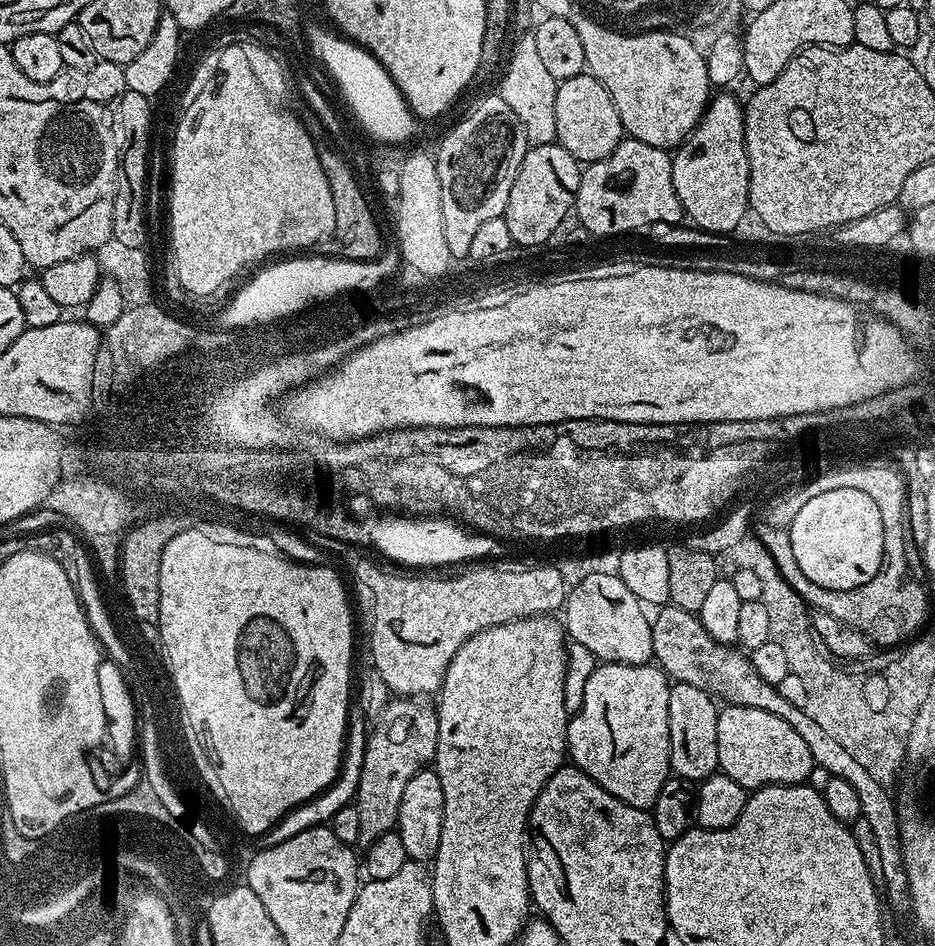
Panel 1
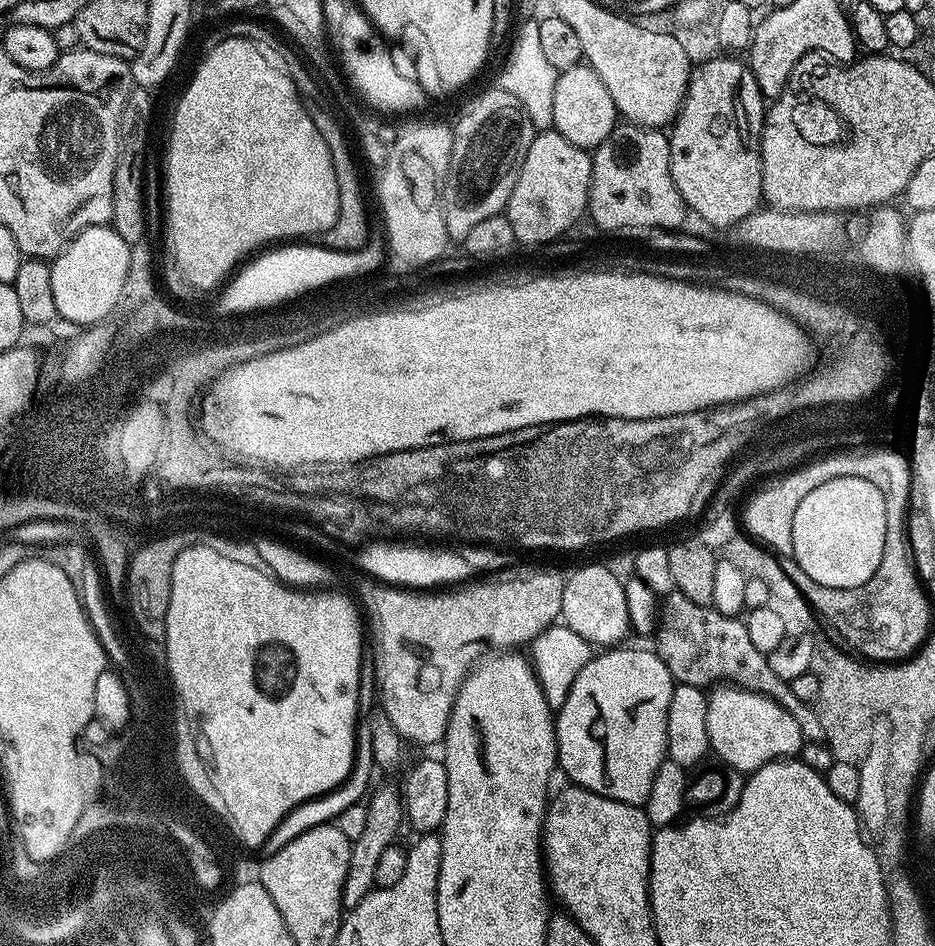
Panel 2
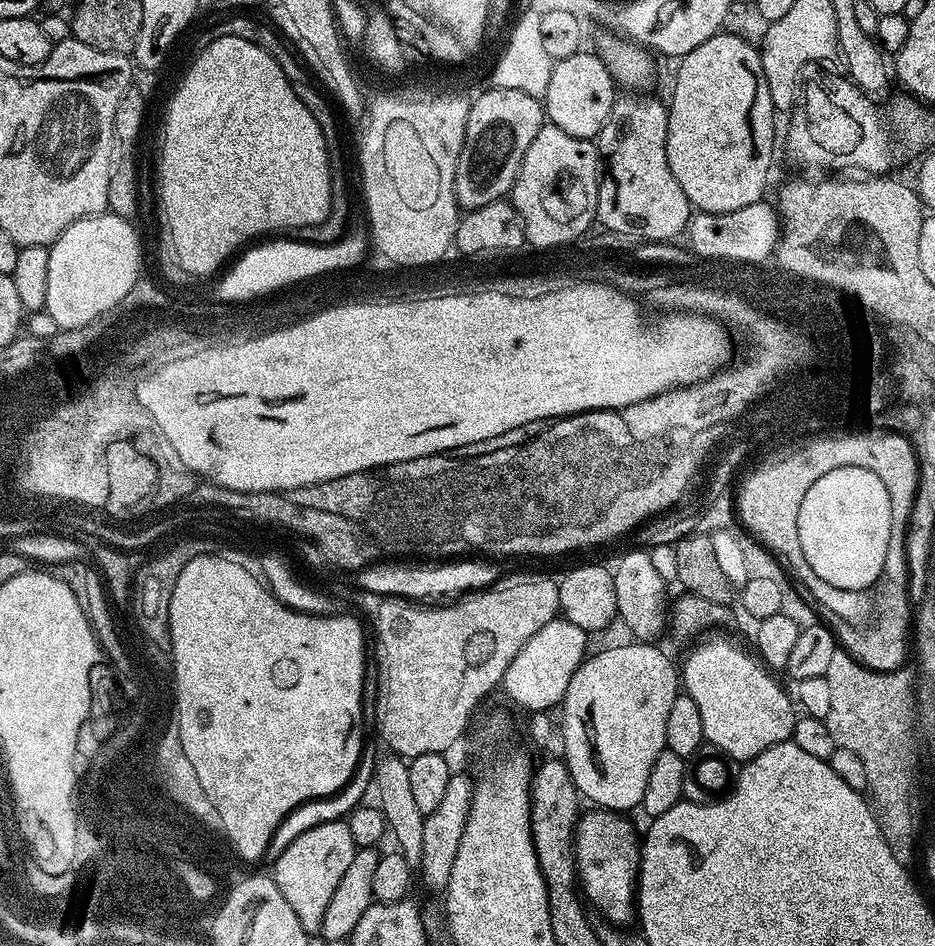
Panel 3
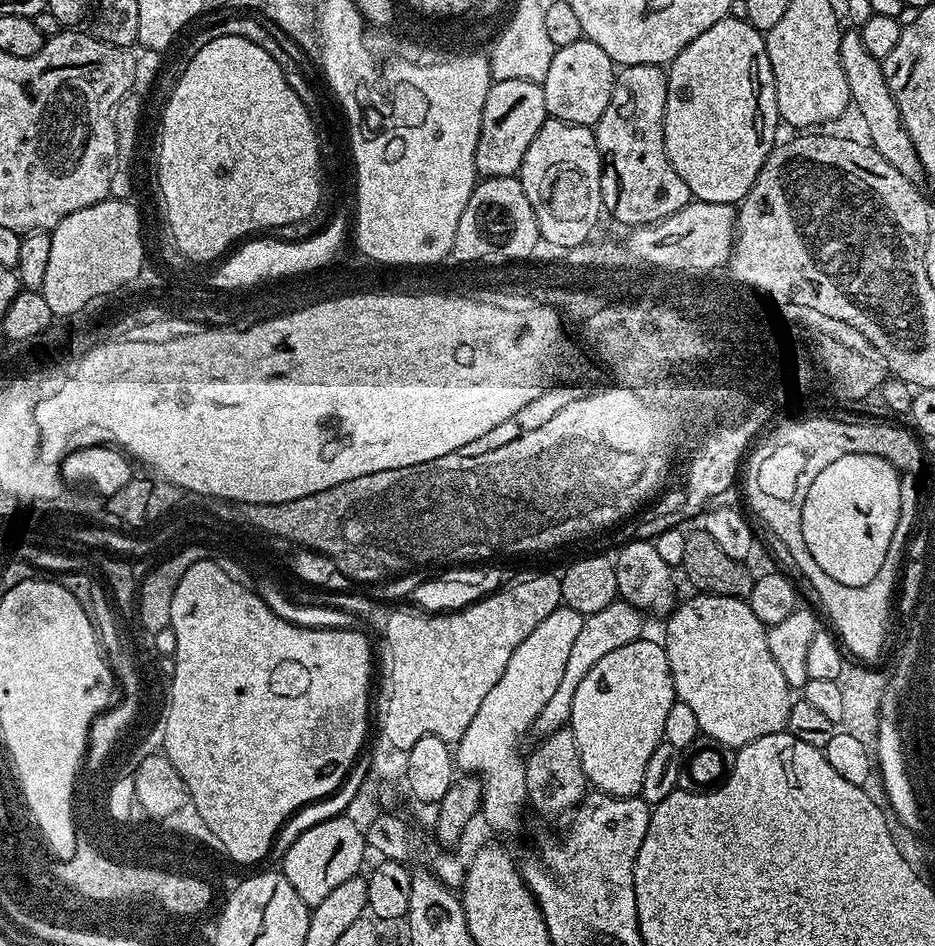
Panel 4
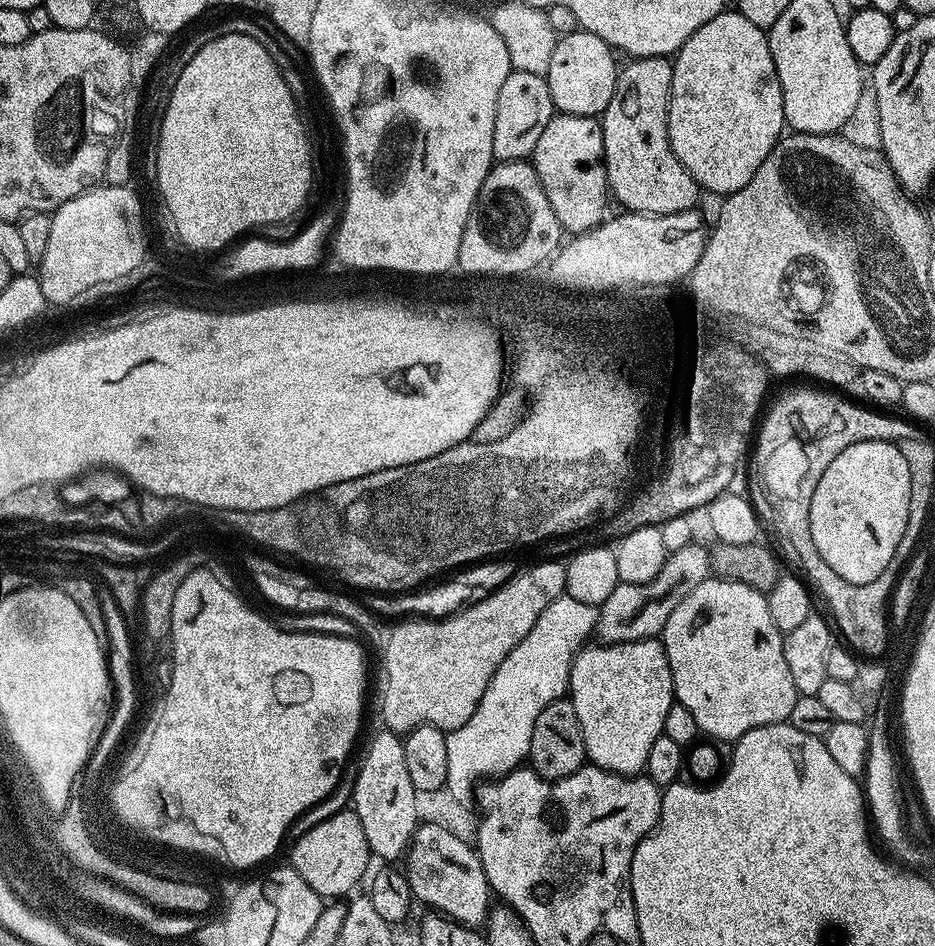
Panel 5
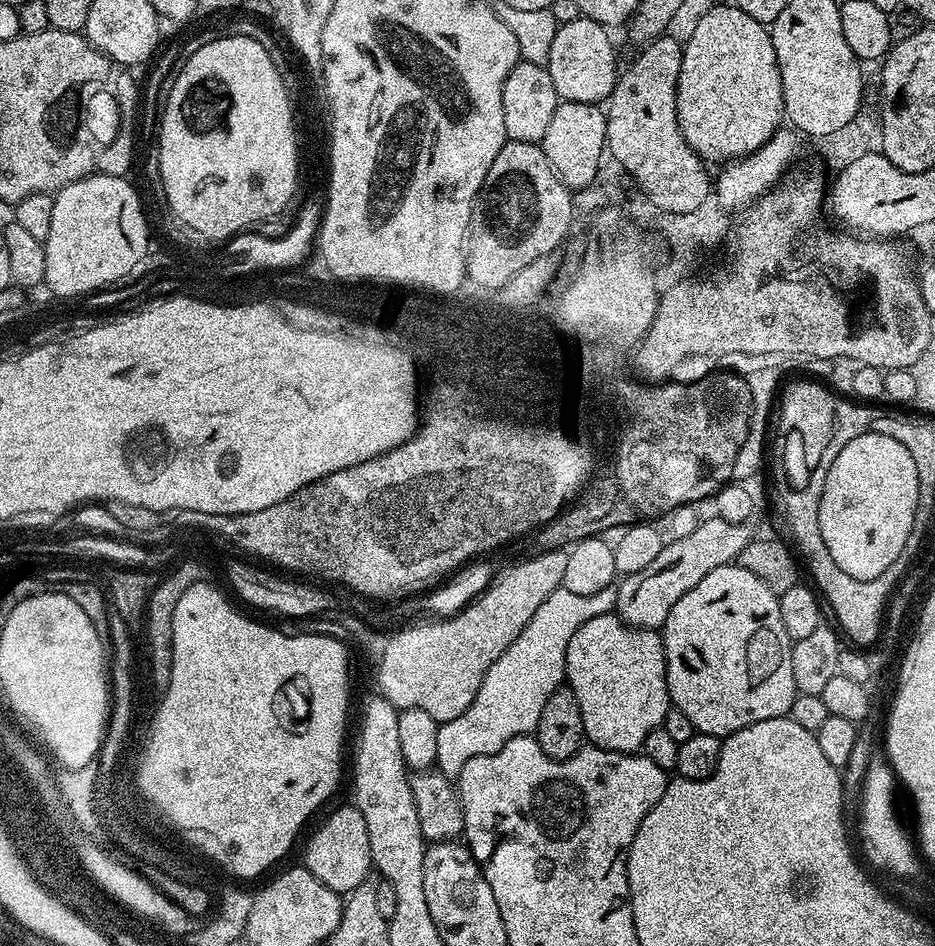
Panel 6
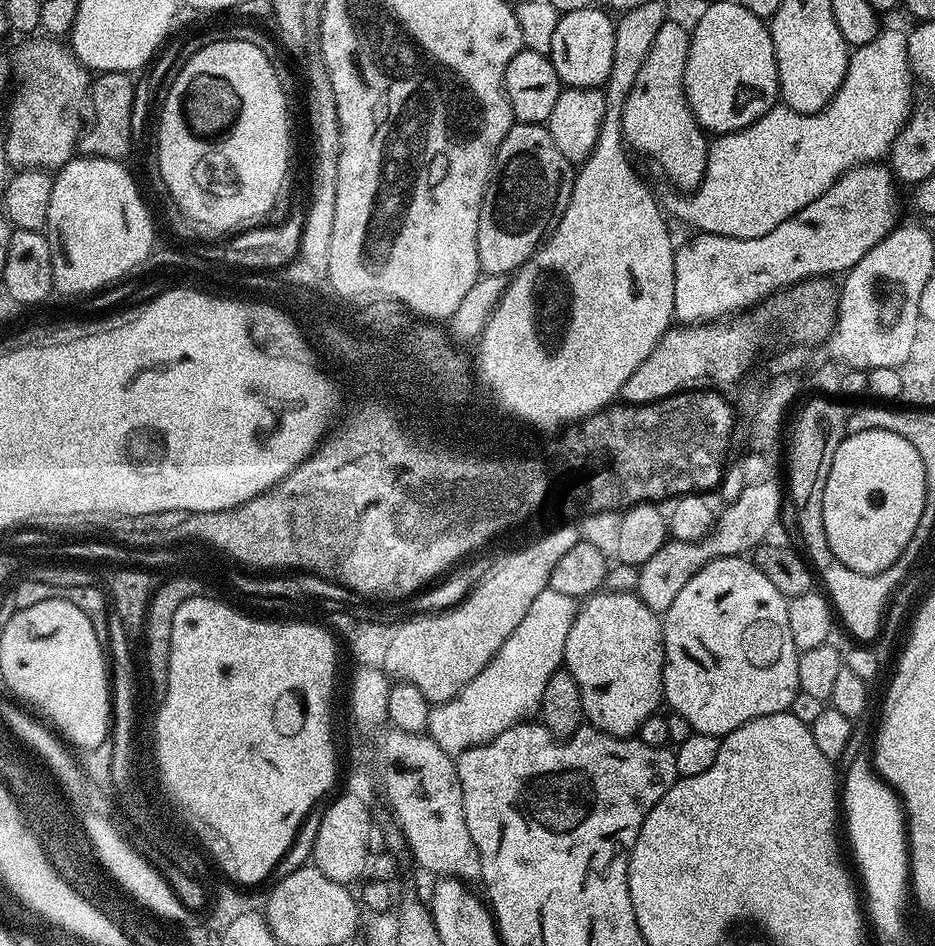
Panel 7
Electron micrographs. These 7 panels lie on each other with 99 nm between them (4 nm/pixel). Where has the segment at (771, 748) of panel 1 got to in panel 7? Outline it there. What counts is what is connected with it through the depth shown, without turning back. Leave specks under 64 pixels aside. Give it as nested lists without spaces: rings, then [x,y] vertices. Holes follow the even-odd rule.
[[[722,556],[718,560],[709,562],[705,568],[699,568],[690,578],[690,582],[686,582],[682,590],[678,590],[678,598],[674,598],[670,610],[663,613],[662,627],[664,630],[664,690],[662,696],[666,704],[669,704],[667,707],[671,711],[682,714],[682,718],[690,722],[693,732],[723,738],[734,730],[738,730],[738,726],[754,718],[789,711],[791,702],[794,701],[796,693],[800,691],[800,683],[798,682],[798,653],[794,646],[794,638],[790,638],[788,600],[776,589],[774,582],[770,582],[770,578],[766,578],[766,574],[762,574],[762,570],[756,568],[751,559],[744,556]]]

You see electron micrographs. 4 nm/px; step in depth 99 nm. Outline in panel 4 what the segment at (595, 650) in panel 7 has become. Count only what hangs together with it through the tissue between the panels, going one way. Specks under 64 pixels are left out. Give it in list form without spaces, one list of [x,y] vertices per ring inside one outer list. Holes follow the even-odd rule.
[[[641,638],[621,646],[619,650],[610,650],[606,658],[594,662],[590,674],[586,674],[586,678],[578,682],[578,690],[574,690],[570,727],[574,742],[578,744],[578,758],[582,758],[582,770],[589,785],[606,796],[640,795],[646,762],[650,762],[650,754],[654,754],[654,750],[662,743],[666,714],[677,700],[664,645],[648,639]]]

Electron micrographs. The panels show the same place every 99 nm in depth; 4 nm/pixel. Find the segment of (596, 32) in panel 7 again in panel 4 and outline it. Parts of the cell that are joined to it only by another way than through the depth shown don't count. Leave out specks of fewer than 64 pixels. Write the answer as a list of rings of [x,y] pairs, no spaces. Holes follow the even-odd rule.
[[[578,38],[570,42],[570,46],[557,48],[554,58],[550,58],[550,70],[546,70],[546,78],[542,81],[549,117],[571,124],[595,126],[610,102],[616,74],[617,69],[606,50],[594,42]]]

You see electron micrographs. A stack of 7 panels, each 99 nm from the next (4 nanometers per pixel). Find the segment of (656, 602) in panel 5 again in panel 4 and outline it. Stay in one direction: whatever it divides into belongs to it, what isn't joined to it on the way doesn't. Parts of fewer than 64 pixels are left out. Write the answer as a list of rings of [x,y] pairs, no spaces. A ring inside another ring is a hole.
[[[617,598],[610,602],[610,606],[602,606],[594,614],[584,618],[582,630],[578,633],[578,638],[574,638],[574,643],[566,661],[566,670],[562,674],[562,682],[558,682],[558,690],[554,690],[554,698],[546,702],[542,714],[538,714],[534,725],[535,731],[540,731],[539,735],[545,737],[560,728],[565,727],[572,719],[572,707],[574,706],[574,690],[578,690],[578,682],[590,674],[594,662],[599,662],[610,654],[610,650],[619,650],[621,646],[626,646],[630,642],[641,639],[644,632],[645,613],[630,605],[624,599]]]

